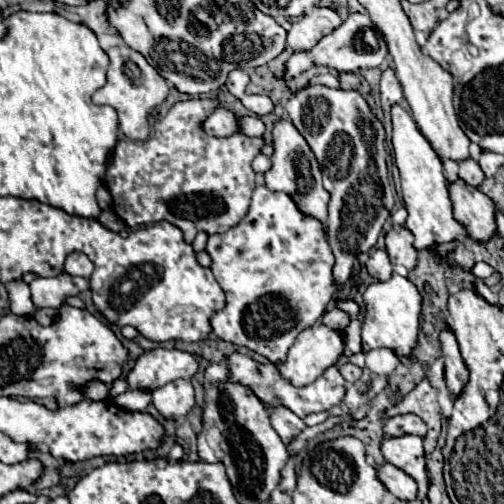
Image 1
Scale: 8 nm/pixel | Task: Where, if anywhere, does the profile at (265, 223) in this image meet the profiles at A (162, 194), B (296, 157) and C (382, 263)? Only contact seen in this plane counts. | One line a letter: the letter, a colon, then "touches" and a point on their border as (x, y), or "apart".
A: touches (241, 217)
B: touches (295, 204)
C: apart

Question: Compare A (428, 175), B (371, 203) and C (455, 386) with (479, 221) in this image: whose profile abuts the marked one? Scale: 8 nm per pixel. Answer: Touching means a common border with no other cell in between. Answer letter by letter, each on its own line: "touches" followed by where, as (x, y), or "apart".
A: touches (452, 209)
B: apart
C: apart

